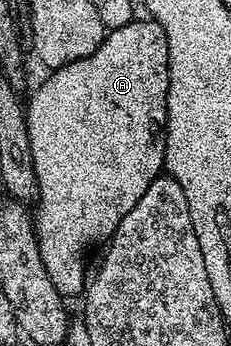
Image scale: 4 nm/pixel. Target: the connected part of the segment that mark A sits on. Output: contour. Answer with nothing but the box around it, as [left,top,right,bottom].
[26,20,168,296]

